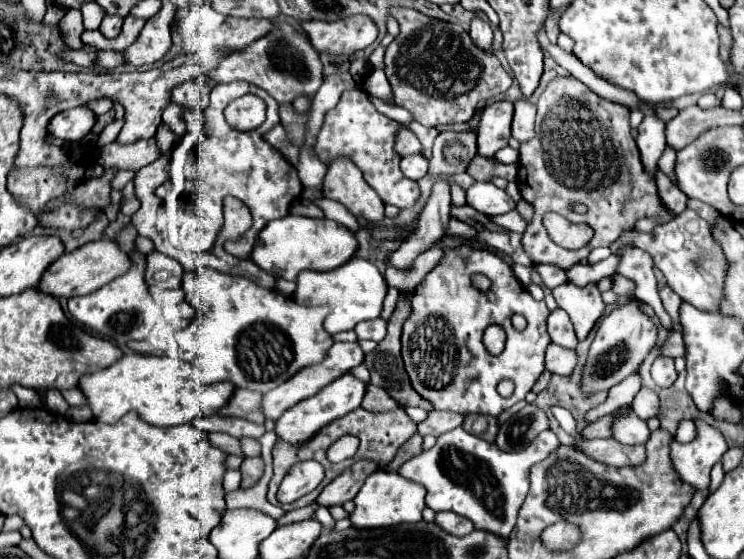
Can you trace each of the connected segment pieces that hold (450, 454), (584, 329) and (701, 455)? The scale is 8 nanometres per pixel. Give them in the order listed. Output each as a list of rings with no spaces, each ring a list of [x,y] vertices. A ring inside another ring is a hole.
[[[458,427],[438,437],[432,449],[422,451],[420,455],[408,459],[402,467],[398,467],[398,475],[426,487],[426,505],[430,509],[466,515],[476,529],[508,537],[530,491],[530,467],[544,461],[558,447],[560,441],[550,429],[542,431],[524,449],[508,453],[500,451],[496,443],[488,443]]]
[[[564,283],[564,285],[556,287],[552,293],[554,293],[558,307],[570,315],[576,337],[582,341],[604,313],[604,301],[600,297],[598,287],[594,283],[590,283],[586,287],[578,287],[574,283]]]
[[[696,421],[696,439],[678,445],[672,443],[672,463],[682,481],[688,481],[696,489],[710,485],[710,469],[728,451],[722,431],[704,421]]]

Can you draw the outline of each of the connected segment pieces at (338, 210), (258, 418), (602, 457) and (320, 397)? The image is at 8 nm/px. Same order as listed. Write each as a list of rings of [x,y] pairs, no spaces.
[[[320,197],[320,199],[314,199],[314,203],[324,211],[324,215],[326,215],[328,219],[334,219],[334,221],[346,225],[346,227],[348,227],[350,231],[354,231],[354,233],[360,229],[360,223],[346,211],[346,207],[342,207],[338,201],[330,201],[330,199],[326,199],[326,197]]]
[[[236,389],[234,397],[230,399],[230,405],[226,405],[226,409],[222,409],[220,415],[236,415],[254,423],[264,423],[262,393],[250,389]]]
[[[592,439],[592,441],[578,441],[576,447],[586,457],[612,467],[642,465],[646,461],[644,445],[628,447],[628,445],[620,445],[614,439]]]
[[[350,373],[338,377],[336,381],[332,381],[324,391],[320,391],[318,395],[310,397],[310,399],[304,399],[300,403],[296,403],[294,407],[286,409],[284,415],[276,421],[276,435],[280,441],[284,443],[290,443],[294,447],[302,447],[306,445],[324,425],[332,423],[334,419],[338,417],[344,417],[346,413],[358,409],[362,405],[362,399],[366,395],[366,387],[368,383],[364,381],[358,381],[356,377],[352,377]]]

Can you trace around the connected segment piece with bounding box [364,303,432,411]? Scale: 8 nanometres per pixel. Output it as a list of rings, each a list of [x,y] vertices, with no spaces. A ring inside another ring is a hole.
[[[402,303],[396,307],[396,311],[392,313],[390,321],[388,321],[388,335],[378,343],[378,347],[366,355],[366,367],[370,371],[370,383],[376,385],[376,387],[382,387],[386,389],[402,407],[422,407],[426,411],[432,409],[432,403],[426,401],[424,397],[418,397],[418,393],[412,389],[410,385],[410,379],[408,379],[408,373],[404,371],[404,363],[402,363],[402,357],[400,357],[400,333],[402,333],[402,325],[406,321],[406,317],[410,315],[410,303]]]

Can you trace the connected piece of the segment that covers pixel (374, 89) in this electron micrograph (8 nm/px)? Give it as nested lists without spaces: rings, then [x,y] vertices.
[[[372,69],[366,75],[366,79],[364,79],[362,85],[364,85],[364,89],[370,95],[374,95],[374,97],[382,99],[386,105],[394,107],[394,103],[392,103],[392,89],[390,89],[390,83],[388,83],[388,79],[386,79],[386,75],[384,75],[382,69]]]

